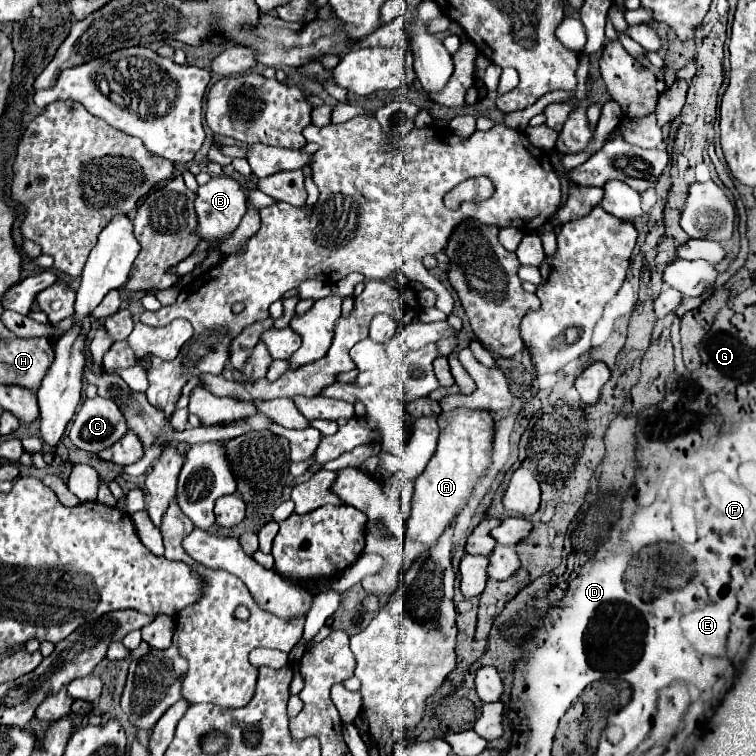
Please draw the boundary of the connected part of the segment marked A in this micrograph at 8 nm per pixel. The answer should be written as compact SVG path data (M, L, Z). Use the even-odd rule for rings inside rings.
M454 409L448 413L442 413L438 417L440 425L440 439L438 449L422 475L414 481L414 497L412 497L412 513L408 519L408 535L404 543L404 561L402 571L408 571L412 567L412 561L420 557L420 553L426 553L444 529L450 527L458 519L458 515L470 505L474 499L476 485L486 475L486 471L492 465L492 453L494 453L494 417L486 409Z

